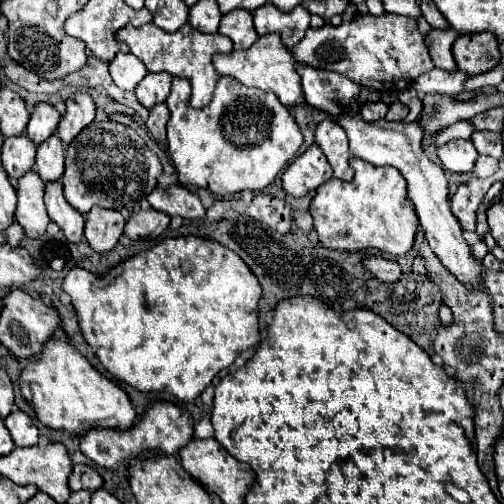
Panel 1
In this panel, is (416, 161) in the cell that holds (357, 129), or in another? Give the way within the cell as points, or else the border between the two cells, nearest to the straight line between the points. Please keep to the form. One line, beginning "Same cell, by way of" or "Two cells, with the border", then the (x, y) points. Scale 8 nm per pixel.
Same cell, by way of (404, 151)

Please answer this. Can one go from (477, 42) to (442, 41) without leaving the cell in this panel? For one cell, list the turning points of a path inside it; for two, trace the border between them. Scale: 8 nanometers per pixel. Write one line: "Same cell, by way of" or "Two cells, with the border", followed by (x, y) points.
Two cells, with the border (457, 68), (452, 53), (452, 47), (453, 44), (456, 42), (456, 39), (459, 37), (459, 34)

